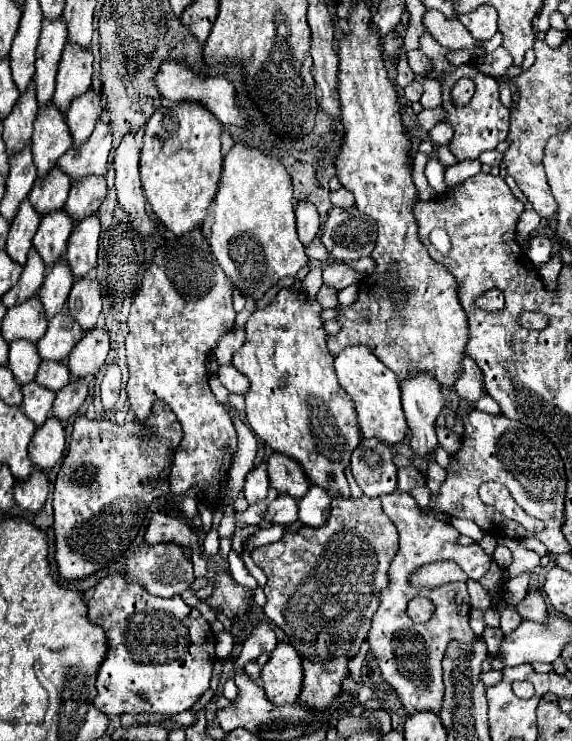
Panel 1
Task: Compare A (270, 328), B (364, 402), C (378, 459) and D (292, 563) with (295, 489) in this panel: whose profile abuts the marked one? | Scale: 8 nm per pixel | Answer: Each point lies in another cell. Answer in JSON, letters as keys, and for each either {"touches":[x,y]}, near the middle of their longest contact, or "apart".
{"A":{"touches":[296,464]},"B":"apart","C":"apart","D":"apart"}

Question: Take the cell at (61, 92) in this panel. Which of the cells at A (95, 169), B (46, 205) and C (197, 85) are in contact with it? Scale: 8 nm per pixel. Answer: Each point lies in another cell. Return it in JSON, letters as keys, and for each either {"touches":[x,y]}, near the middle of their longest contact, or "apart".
{"A":"apart","B":"apart","C":"apart"}

